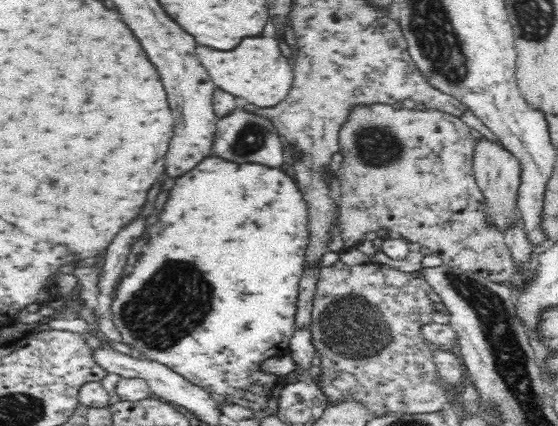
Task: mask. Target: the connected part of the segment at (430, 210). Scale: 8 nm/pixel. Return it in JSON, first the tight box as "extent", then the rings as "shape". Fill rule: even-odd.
{"extent":[335,102,515,284],"shape":[[[363,102],[352,105],[349,110],[348,118],[340,125],[338,133],[338,144],[343,161],[339,163],[339,168],[335,171],[336,179],[341,186],[341,205],[338,207],[339,217],[338,226],[341,239],[343,239],[343,250],[356,247],[365,239],[365,233],[379,232],[380,230],[395,231],[409,242],[420,243],[422,247],[429,248],[433,255],[439,256],[442,263],[449,267],[457,267],[462,270],[478,272],[485,275],[491,281],[503,284],[511,284],[514,280],[515,271],[513,260],[504,240],[504,234],[499,233],[493,227],[487,226],[484,222],[484,203],[485,198],[481,189],[476,183],[473,169],[473,157],[475,157],[476,146],[479,141],[473,137],[473,129],[465,124],[459,117],[450,113],[445,113],[435,109],[395,109],[392,105],[384,103]]]}

